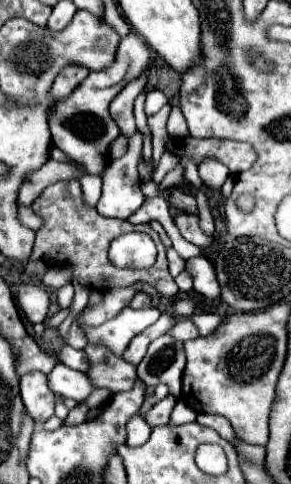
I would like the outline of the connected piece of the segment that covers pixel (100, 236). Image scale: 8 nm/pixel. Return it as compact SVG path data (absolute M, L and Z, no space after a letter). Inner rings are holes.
M66 180L66 182L56 182L48 186L40 198L32 204L34 212L38 212L44 218L44 226L36 232L36 244L32 252L34 258L42 258L46 262L56 262L56 264L68 264L74 268L74 276L90 286L90 288L102 288L108 290L112 286L130 286L136 282L150 282L152 286L158 288L158 292L164 298L174 298L178 294L178 286L174 278L168 272L168 260L166 260L166 248L158 236L148 224L138 224L132 226L126 220L112 220L112 218L102 218L96 208L88 208L82 200L82 190L78 180ZM126 232L146 232L152 236L152 240L158 246L158 264L144 268L144 270L130 270L130 268L116 268L108 260L108 246L110 242Z

